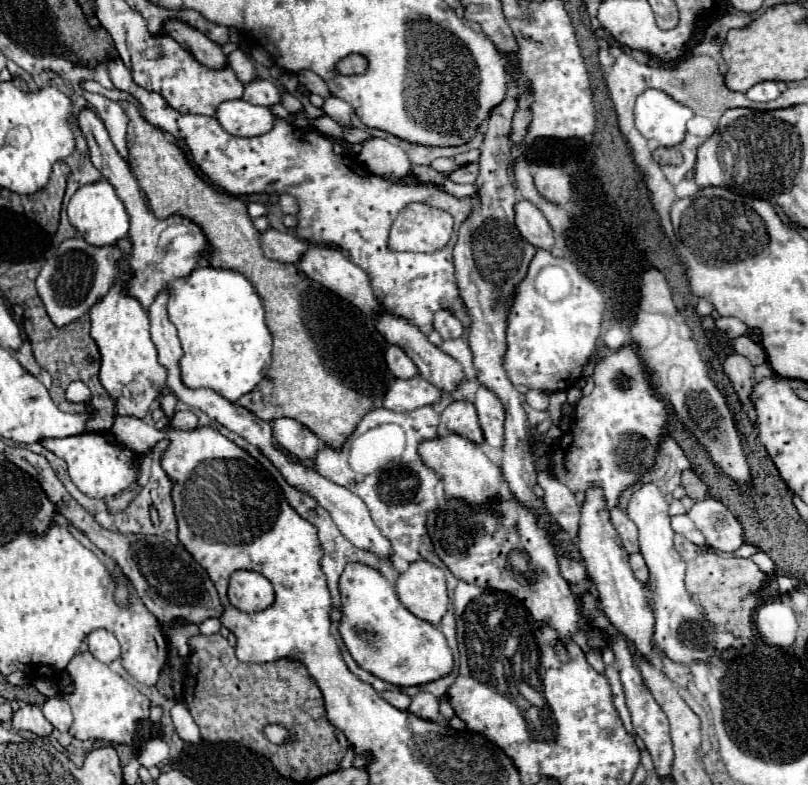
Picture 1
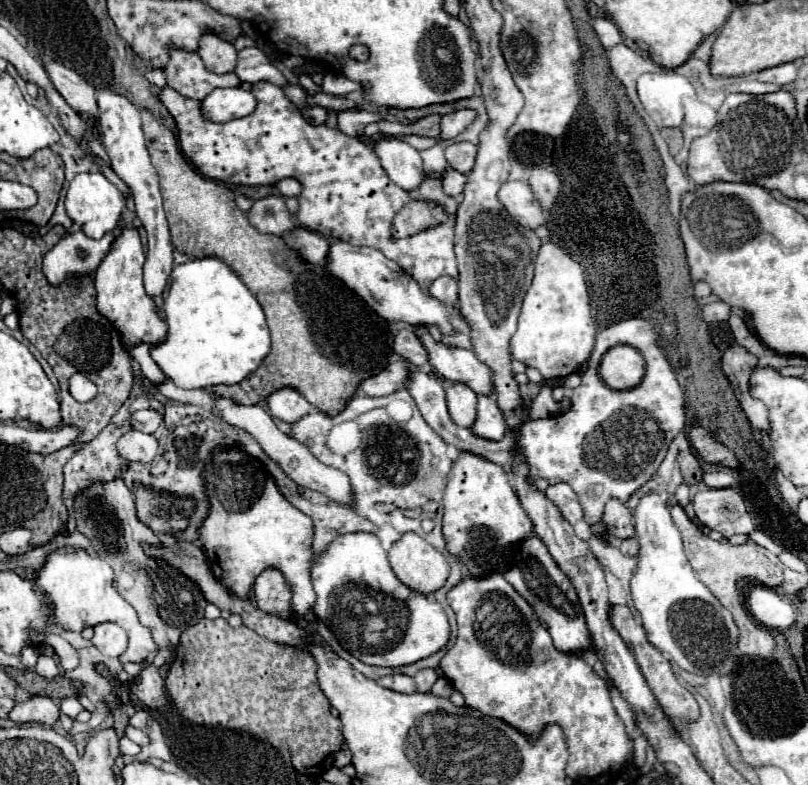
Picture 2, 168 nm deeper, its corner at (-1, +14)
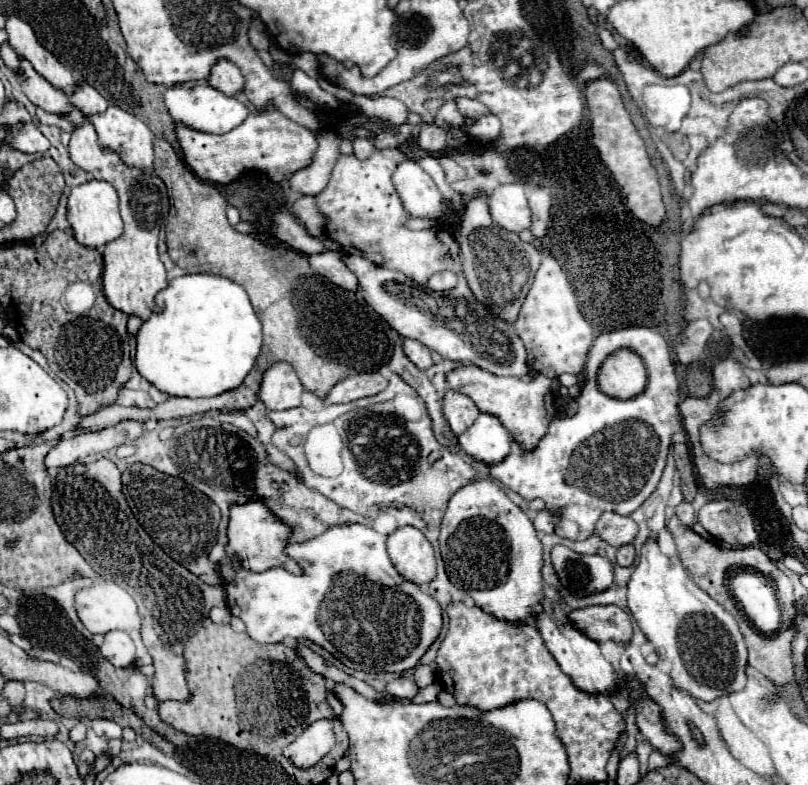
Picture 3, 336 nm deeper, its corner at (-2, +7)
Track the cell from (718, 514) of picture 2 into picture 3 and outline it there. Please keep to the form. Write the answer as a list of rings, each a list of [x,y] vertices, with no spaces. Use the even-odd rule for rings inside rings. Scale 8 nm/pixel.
[[[731,499],[709,501],[699,511],[699,523],[719,541],[731,547],[747,547],[757,541],[751,511],[747,505]]]

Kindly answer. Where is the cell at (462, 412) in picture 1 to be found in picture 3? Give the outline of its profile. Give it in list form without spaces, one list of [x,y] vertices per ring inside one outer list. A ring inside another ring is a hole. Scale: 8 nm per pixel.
[[[447,391],[443,399],[443,413],[455,435],[463,435],[479,415],[477,405],[463,393]]]

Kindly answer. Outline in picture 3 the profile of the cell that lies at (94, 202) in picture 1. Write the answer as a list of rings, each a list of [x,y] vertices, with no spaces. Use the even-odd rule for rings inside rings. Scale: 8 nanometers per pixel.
[[[97,179],[73,187],[67,201],[67,221],[73,227],[75,239],[85,247],[99,247],[117,239],[123,233],[123,221],[119,217],[119,197],[115,187]]]

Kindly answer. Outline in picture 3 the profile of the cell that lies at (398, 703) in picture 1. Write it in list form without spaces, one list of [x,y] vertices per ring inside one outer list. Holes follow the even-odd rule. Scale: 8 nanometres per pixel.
[[[399,677],[395,681],[391,681],[385,691],[395,697],[395,699],[413,699],[417,693],[419,693],[419,687],[415,685],[413,679],[405,679],[405,677]]]

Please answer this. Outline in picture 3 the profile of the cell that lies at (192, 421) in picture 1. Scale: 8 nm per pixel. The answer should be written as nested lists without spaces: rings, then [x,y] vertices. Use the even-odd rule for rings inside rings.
[[[121,421],[101,431],[85,431],[75,437],[65,437],[55,449],[49,451],[49,455],[45,457],[45,465],[47,467],[73,465],[77,459],[105,453],[109,449],[119,447],[121,443],[139,439],[143,435],[145,435],[143,421]]]

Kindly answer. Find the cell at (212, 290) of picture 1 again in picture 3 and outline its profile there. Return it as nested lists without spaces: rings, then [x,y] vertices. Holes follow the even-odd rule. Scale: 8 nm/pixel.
[[[211,273],[183,275],[175,277],[163,291],[159,291],[155,303],[161,307],[161,313],[153,313],[141,325],[135,355],[135,367],[149,383],[173,397],[215,397],[237,389],[243,383],[261,353],[263,329],[241,285]]]

